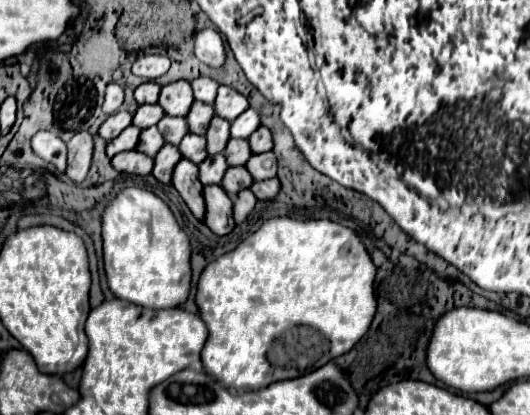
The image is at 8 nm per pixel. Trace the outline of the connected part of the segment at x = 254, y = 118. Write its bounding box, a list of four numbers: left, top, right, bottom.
[230,108,260,138]

